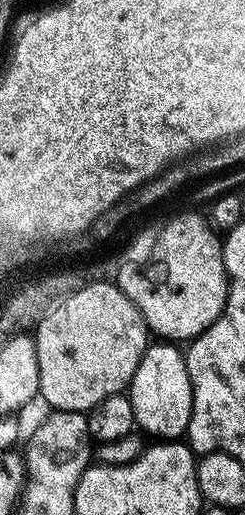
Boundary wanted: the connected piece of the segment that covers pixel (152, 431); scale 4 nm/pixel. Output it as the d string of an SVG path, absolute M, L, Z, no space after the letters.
M158 341L155 347L154 344L147 346L128 388L135 424L143 427L141 430L147 436L155 435L153 438L158 441L181 440L192 417L194 390L190 384L190 374L183 352L174 347L177 346L166 341Z

